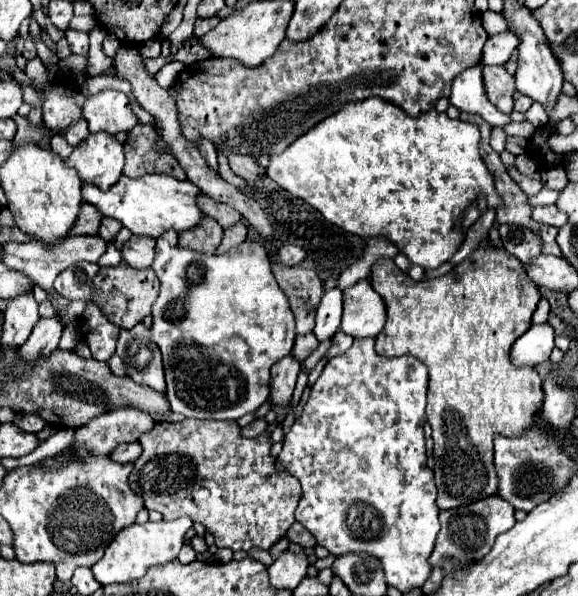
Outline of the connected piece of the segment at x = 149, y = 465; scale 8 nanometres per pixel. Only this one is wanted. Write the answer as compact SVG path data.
M186 418L182 422L158 422L154 426L154 430L146 432L140 436L140 446L142 446L142 454L138 456L138 460L134 462L134 470L130 472L130 490L138 496L156 496L156 510L164 516L164 520L174 520L174 518L180 518L180 516L188 516L192 522L198 522L202 524L206 530L212 532L212 536L216 538L216 546L218 548L230 548L232 552L236 550L252 550L252 548L260 548L260 550L270 550L284 534L286 530L294 524L294 510L302 498L302 488L300 488L300 482L286 474L286 472L276 472L276 466L274 466L274 458L270 456L270 436L268 432L260 434L258 438L242 438L240 436L240 426L236 422L230 422L230 420L194 420L194 418Z

